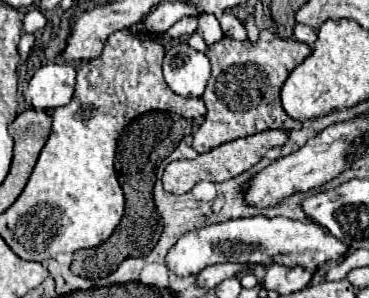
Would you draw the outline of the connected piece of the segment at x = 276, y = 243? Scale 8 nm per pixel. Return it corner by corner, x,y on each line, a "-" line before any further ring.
249,217
215,223
191,233
185,233
167,255
167,267
177,275
195,275
215,263
259,263
303,267
307,271
319,269
323,263
341,261
349,253
349,245
321,225
305,219
293,221
287,217

